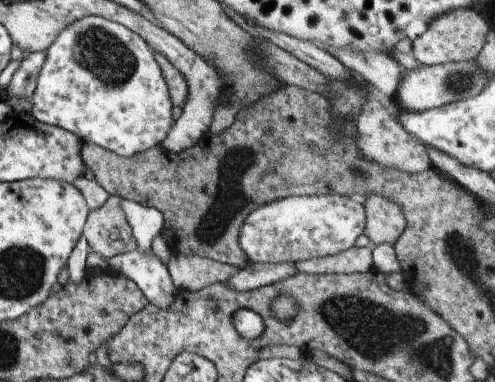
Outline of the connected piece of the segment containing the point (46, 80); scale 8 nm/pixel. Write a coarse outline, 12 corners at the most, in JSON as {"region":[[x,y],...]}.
{"region":[[98,16],[45,49],[31,116],[125,158],[175,119],[153,52]]}

